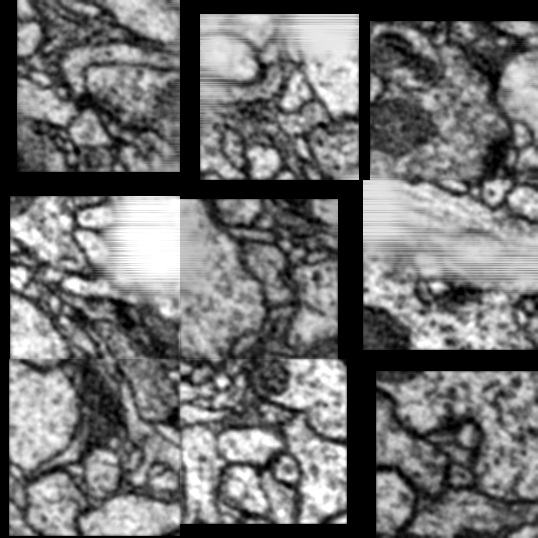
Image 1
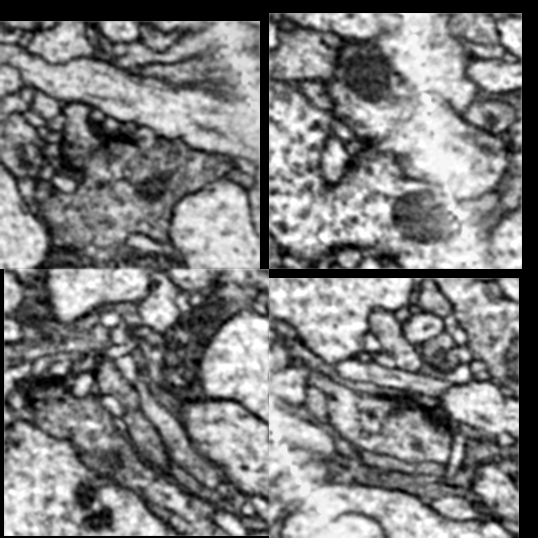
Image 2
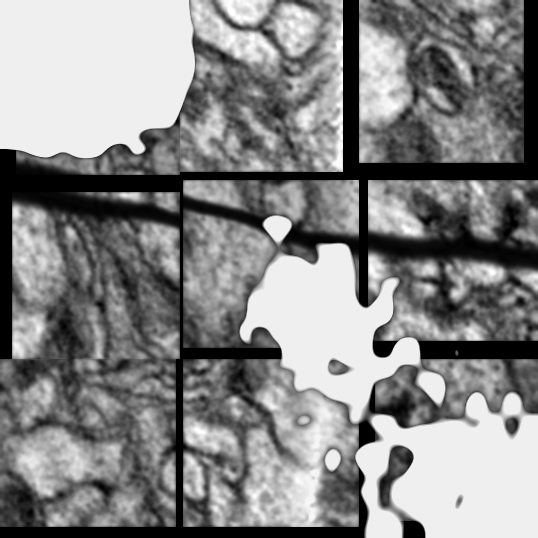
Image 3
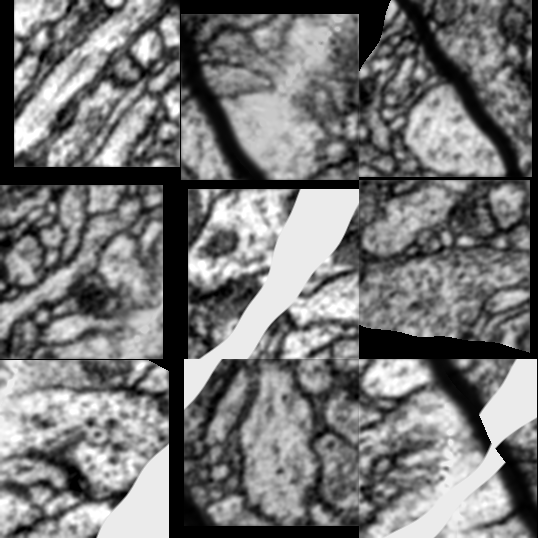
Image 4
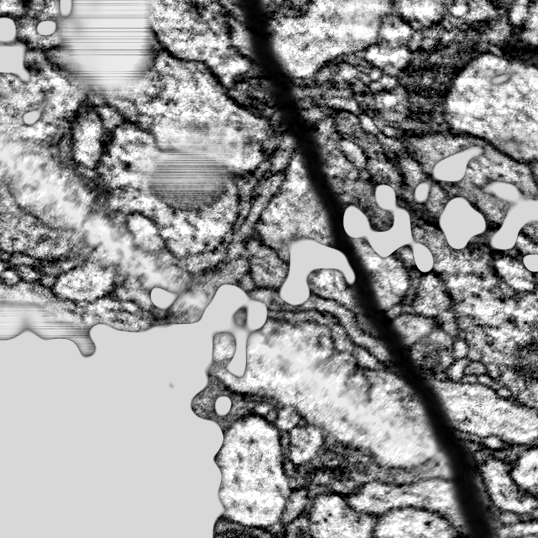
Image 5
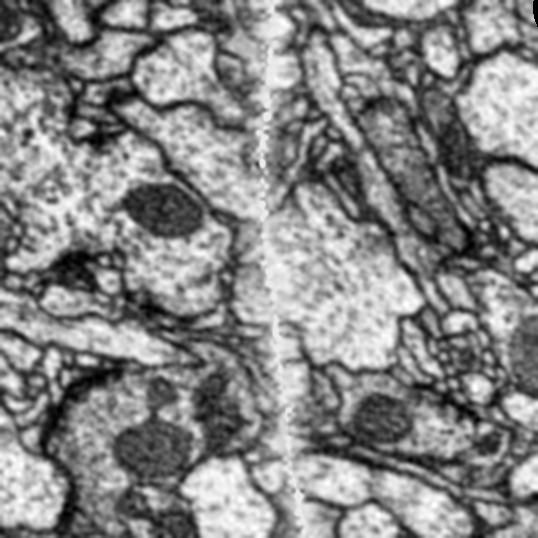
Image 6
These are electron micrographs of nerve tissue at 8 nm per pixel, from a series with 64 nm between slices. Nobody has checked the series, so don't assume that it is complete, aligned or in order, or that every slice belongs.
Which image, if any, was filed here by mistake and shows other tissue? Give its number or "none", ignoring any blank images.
none

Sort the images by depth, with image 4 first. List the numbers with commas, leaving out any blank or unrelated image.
4, 5, 2, 3, 1, 6

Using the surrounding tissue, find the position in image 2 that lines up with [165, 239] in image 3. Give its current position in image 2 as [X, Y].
[122, 519]

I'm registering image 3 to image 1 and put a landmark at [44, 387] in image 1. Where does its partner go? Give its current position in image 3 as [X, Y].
[23, 312]

